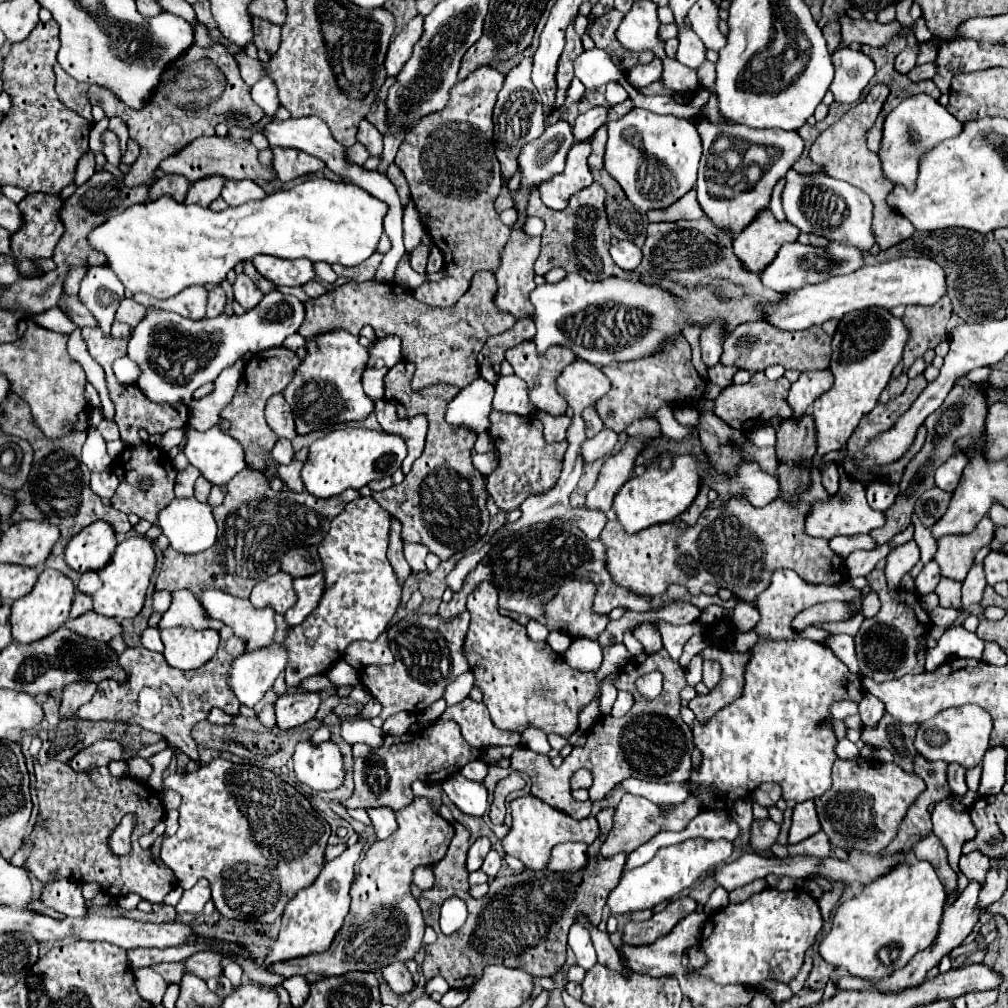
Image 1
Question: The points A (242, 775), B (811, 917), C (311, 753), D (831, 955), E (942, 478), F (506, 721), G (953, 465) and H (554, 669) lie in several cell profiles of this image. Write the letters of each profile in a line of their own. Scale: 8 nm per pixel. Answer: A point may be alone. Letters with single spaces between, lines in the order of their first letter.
A
B
C
D
E G
F H

